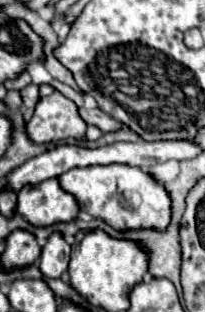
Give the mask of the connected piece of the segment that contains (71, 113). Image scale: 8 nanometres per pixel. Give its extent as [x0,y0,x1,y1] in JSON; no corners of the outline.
[27,91,87,145]

